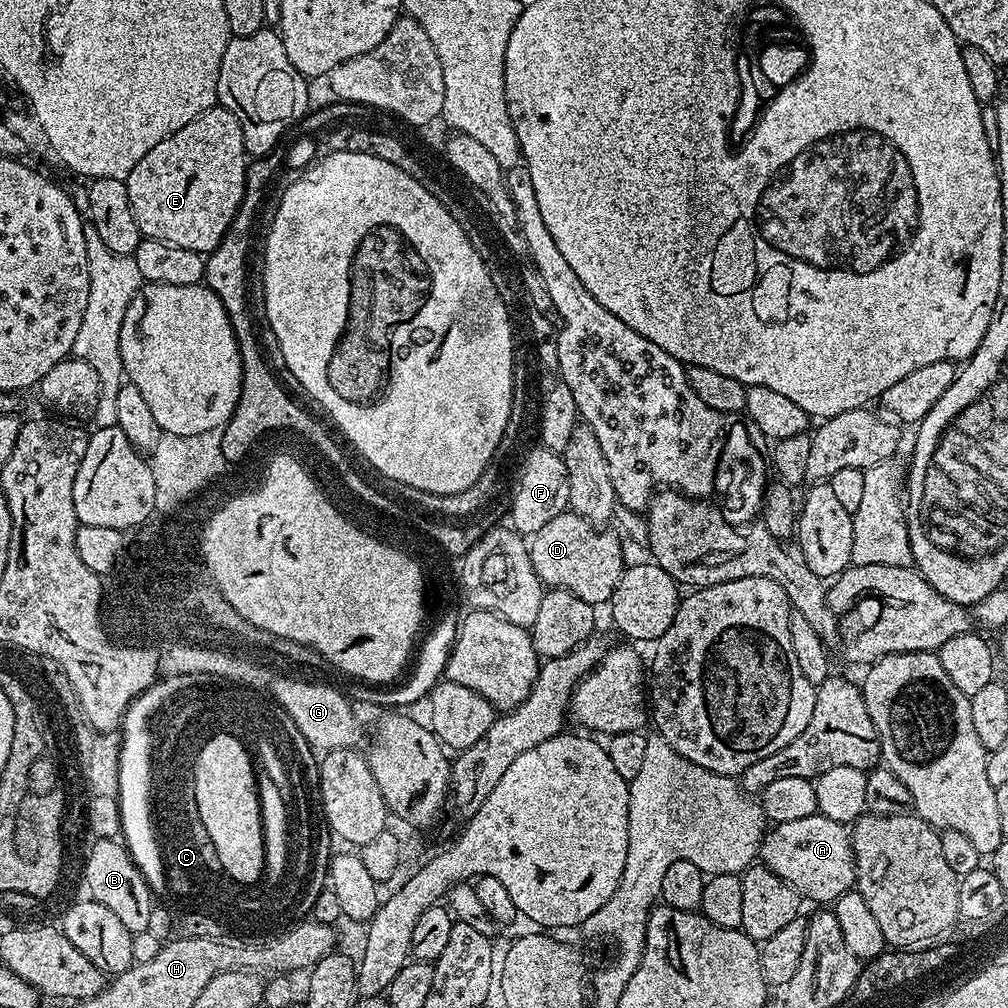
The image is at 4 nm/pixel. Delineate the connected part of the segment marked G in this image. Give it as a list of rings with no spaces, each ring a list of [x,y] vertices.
[[[288,678],[271,692],[277,700],[278,708],[294,720],[306,742],[316,750],[333,748],[352,748],[356,740],[356,716],[348,705],[348,700],[336,688],[328,684],[311,684],[308,680]]]

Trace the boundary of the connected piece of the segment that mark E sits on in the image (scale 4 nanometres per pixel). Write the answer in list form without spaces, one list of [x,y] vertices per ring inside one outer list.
[[[219,106],[208,108],[182,130],[162,138],[130,170],[126,181],[130,210],[134,210],[141,237],[182,246],[182,250],[212,252],[238,214],[249,163],[238,118]]]

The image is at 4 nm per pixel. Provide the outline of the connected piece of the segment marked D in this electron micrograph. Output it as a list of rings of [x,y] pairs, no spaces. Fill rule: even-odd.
[[[565,510],[558,518],[550,518],[542,530],[531,533],[528,553],[541,584],[570,590],[570,594],[578,594],[582,602],[607,605],[624,573],[626,561],[620,549],[621,537],[615,531],[604,531],[608,530],[601,530],[577,512]]]

